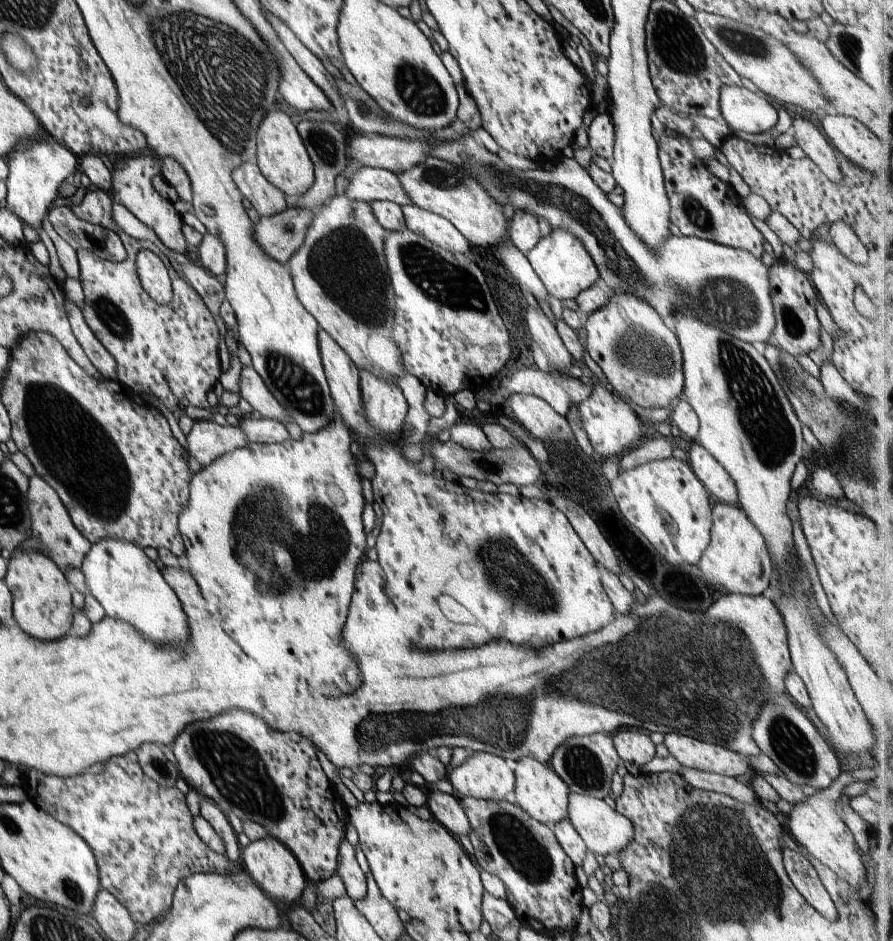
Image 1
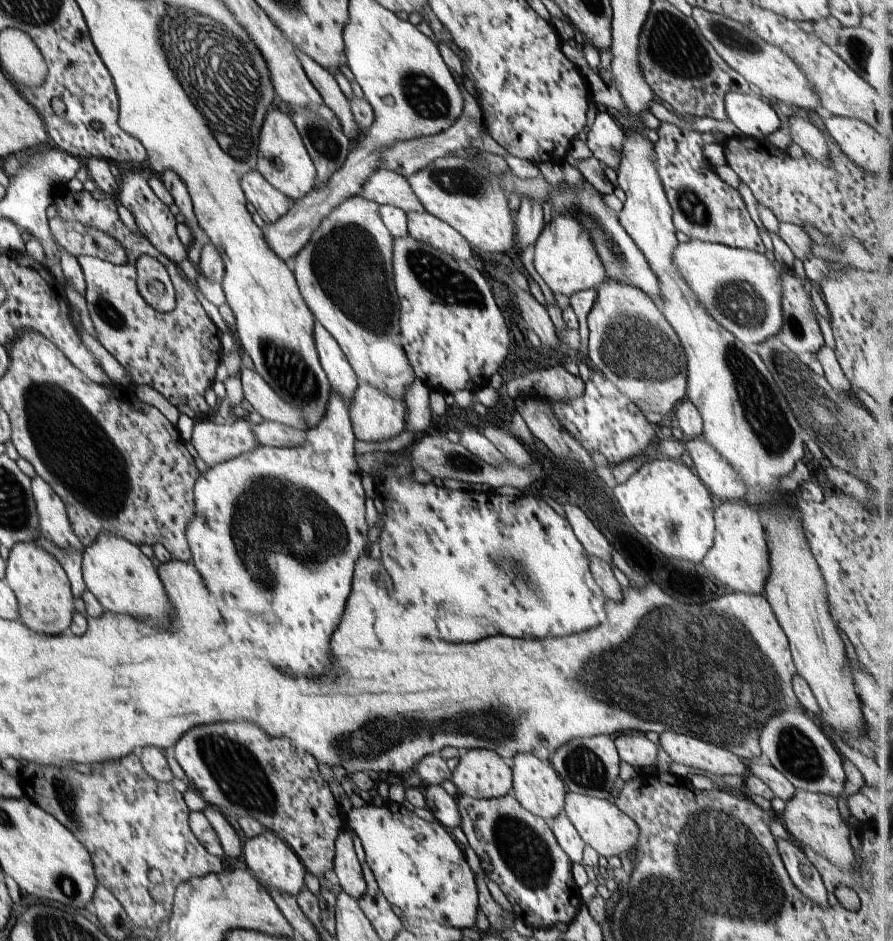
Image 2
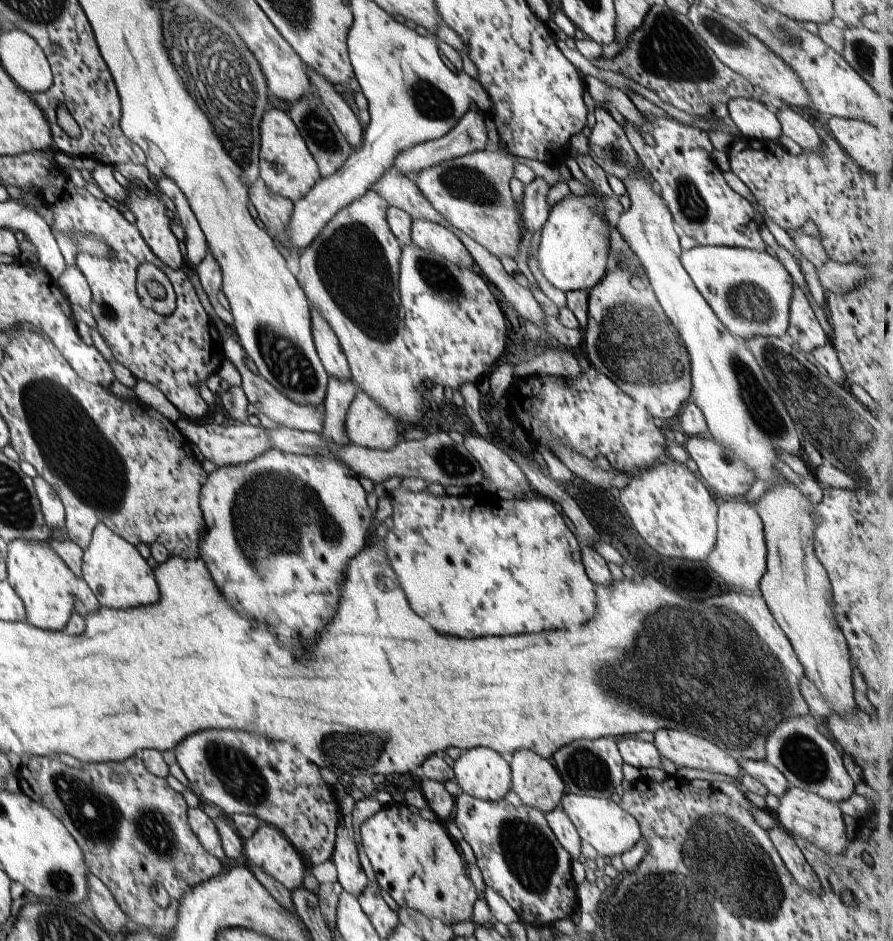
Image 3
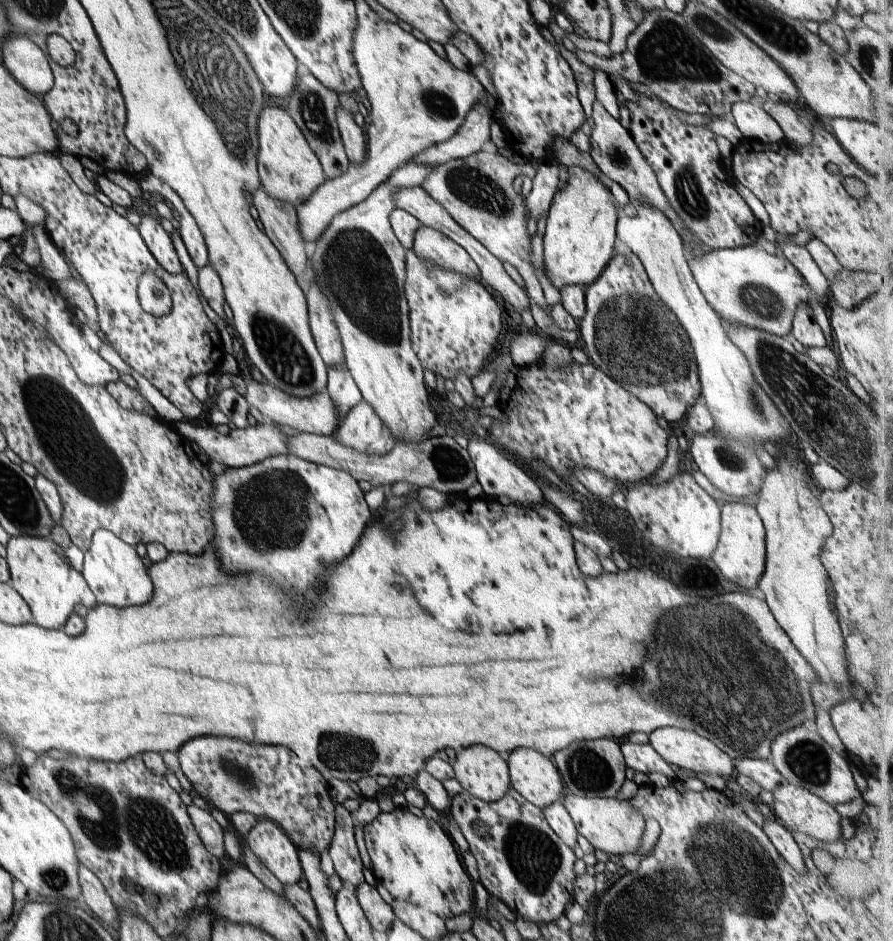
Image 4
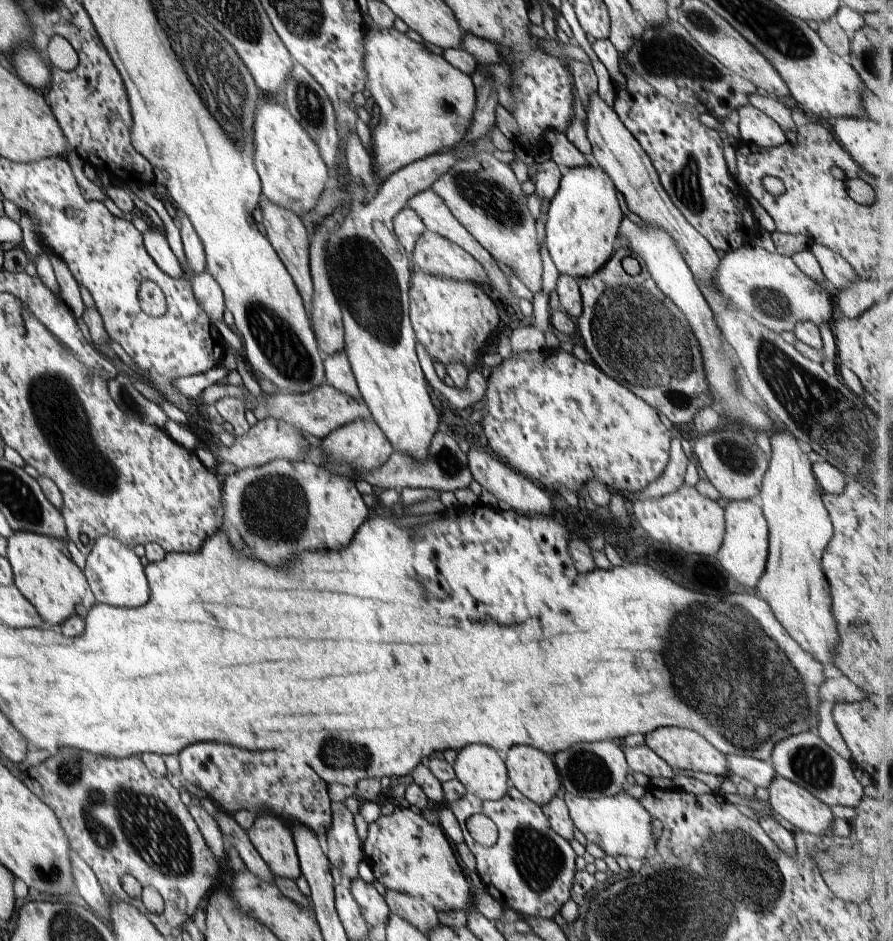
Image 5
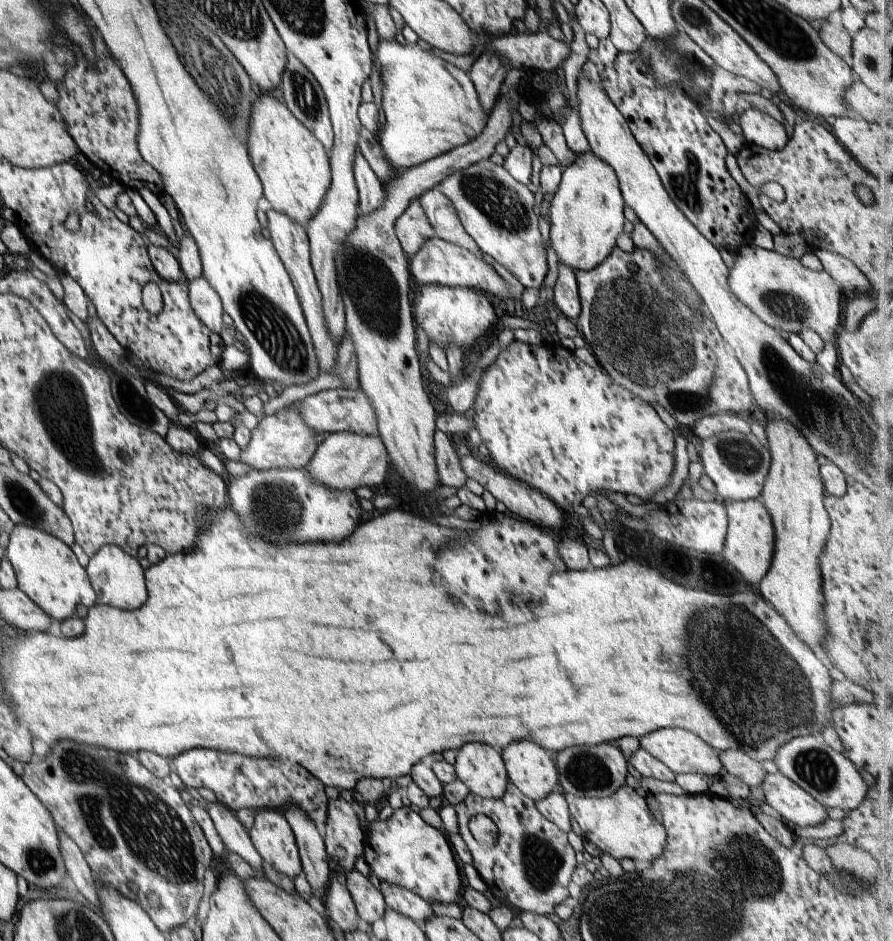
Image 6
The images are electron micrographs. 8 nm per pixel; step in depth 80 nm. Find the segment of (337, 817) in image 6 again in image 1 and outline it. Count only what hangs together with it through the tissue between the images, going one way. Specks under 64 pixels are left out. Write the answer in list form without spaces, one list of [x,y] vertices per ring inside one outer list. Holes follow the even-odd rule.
[[[344,840],[339,846],[337,873],[346,888],[347,895],[353,900],[362,900],[367,893],[367,878],[356,861],[355,848]]]

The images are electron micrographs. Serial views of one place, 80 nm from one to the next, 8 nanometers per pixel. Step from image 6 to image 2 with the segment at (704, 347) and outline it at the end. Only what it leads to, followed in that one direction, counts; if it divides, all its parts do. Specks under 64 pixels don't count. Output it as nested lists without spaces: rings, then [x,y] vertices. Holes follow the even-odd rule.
[[[612,278],[612,280],[607,279],[596,290],[598,296],[588,314],[590,337],[587,358],[592,361],[593,369],[608,378],[626,398],[636,403],[645,416],[661,414],[663,417],[674,410],[678,402],[687,399],[686,357],[676,332],[662,315],[660,307],[640,288]]]

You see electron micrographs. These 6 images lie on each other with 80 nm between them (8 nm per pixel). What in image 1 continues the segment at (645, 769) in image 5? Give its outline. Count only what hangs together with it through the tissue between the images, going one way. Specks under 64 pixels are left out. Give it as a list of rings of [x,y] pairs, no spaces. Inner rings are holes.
[[[619,729],[612,734],[621,762],[630,762],[642,767],[656,756],[656,747],[648,732],[639,729]]]

